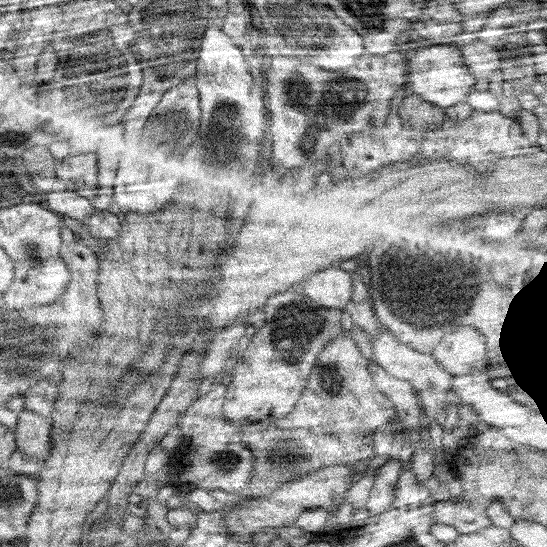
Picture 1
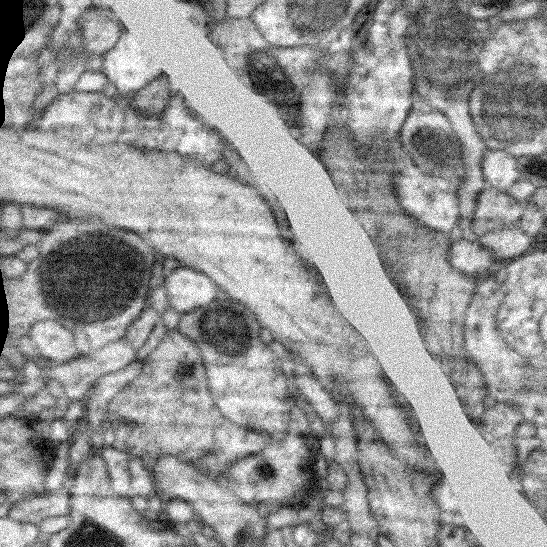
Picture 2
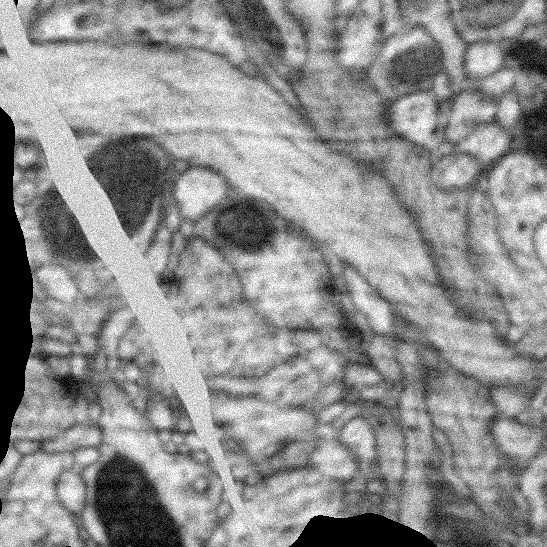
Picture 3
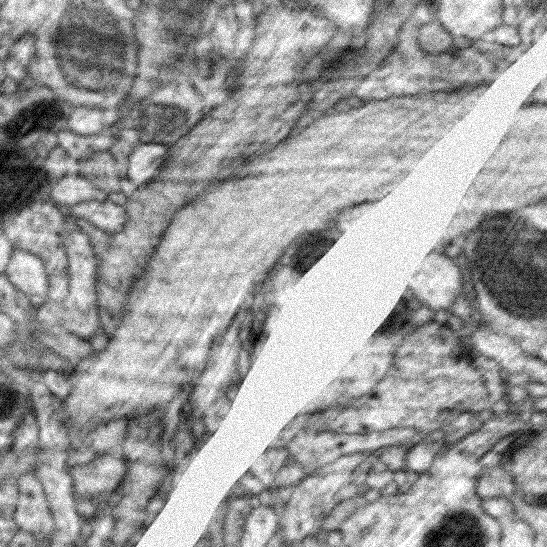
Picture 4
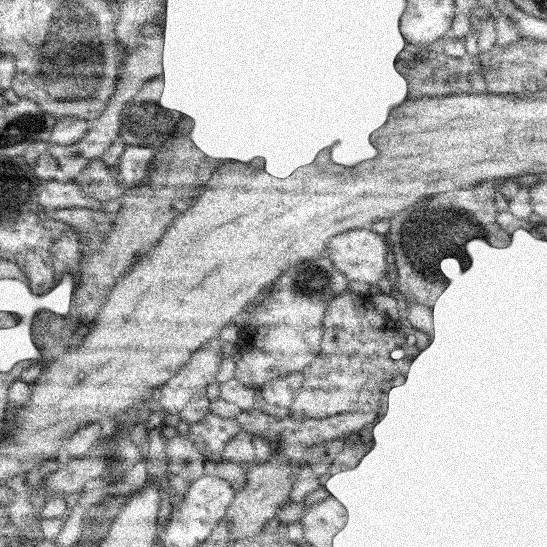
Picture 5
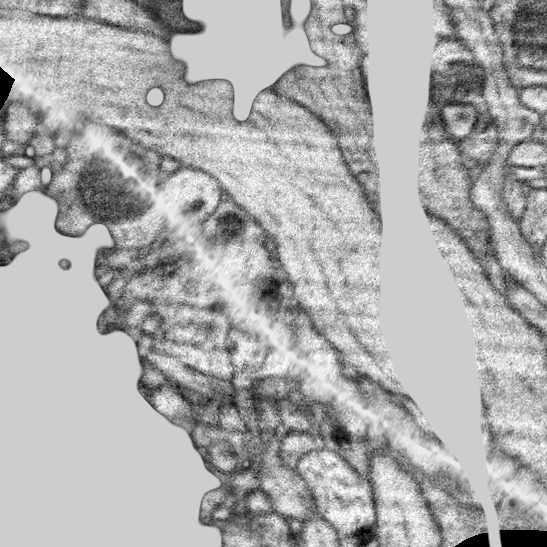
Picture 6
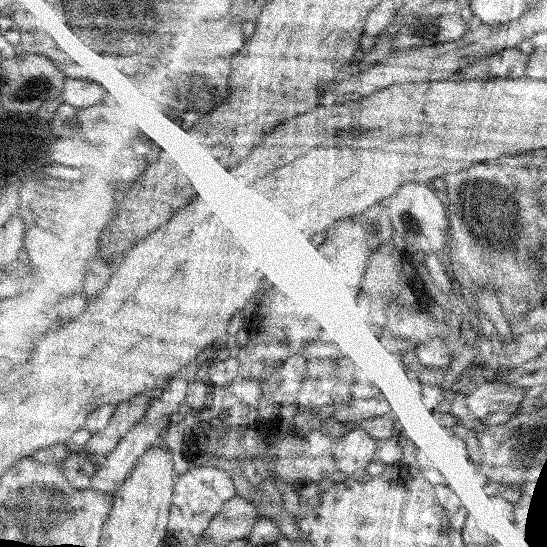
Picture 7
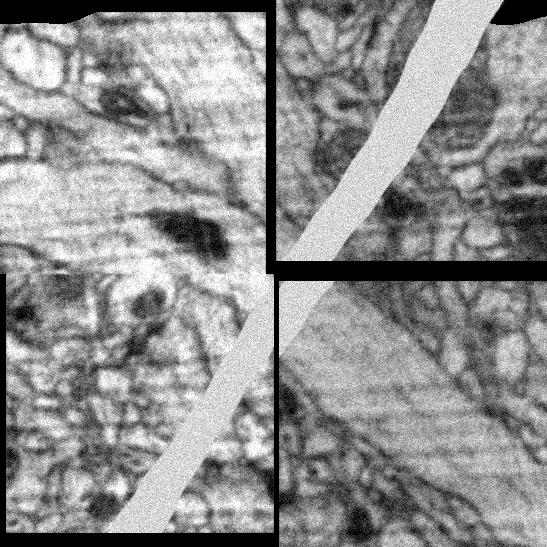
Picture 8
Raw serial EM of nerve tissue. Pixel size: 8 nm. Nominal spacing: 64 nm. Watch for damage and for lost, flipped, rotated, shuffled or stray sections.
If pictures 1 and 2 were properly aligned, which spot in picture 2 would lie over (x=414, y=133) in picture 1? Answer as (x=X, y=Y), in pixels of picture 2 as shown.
(x=151, y=123)

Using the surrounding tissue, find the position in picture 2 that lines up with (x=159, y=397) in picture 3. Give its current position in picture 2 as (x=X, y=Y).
(x=139, y=461)

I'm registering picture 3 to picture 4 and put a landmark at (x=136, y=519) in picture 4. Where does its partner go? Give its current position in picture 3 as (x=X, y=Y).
(x=461, y=462)

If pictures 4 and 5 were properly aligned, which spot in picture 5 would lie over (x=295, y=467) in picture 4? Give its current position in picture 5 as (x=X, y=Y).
(x=251, y=446)

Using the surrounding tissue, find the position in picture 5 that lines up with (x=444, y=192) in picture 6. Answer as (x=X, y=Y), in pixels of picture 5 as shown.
(x=126, y=236)

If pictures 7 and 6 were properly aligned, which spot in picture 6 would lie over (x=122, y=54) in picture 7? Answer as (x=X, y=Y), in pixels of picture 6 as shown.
(x=526, y=68)

